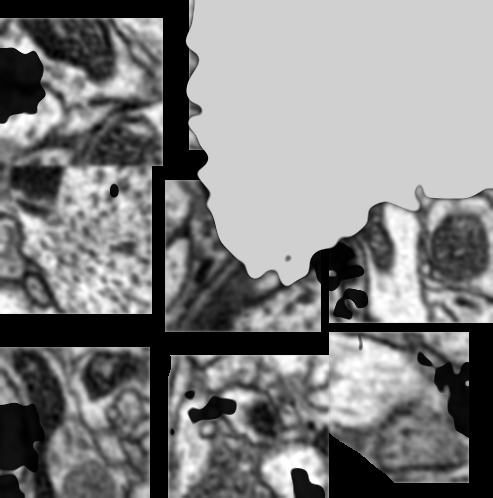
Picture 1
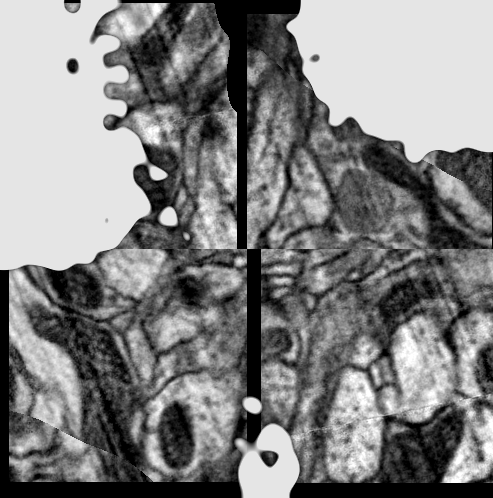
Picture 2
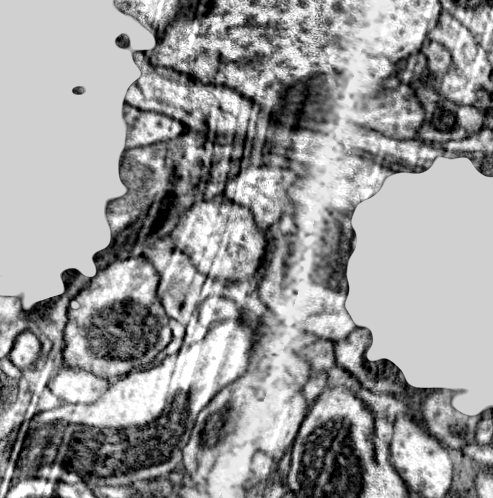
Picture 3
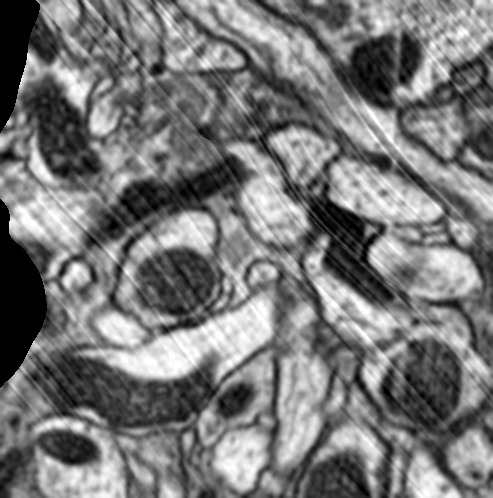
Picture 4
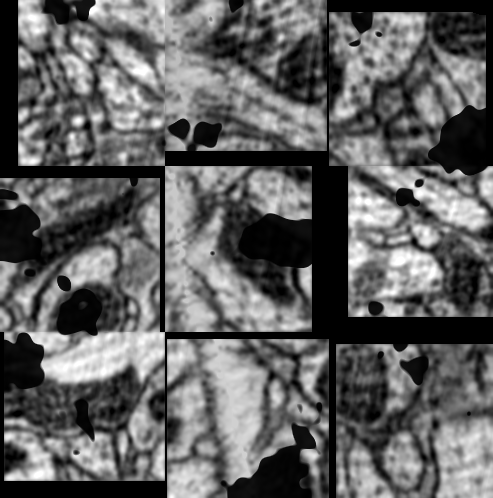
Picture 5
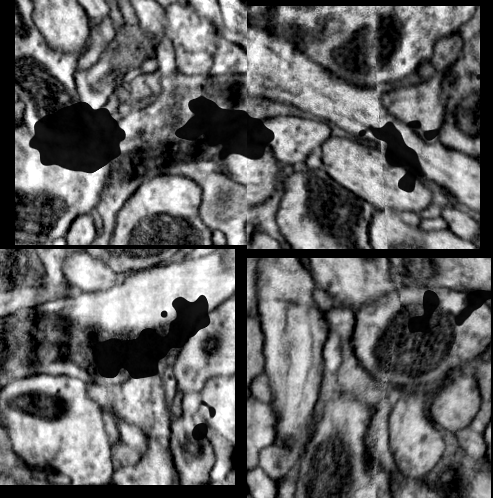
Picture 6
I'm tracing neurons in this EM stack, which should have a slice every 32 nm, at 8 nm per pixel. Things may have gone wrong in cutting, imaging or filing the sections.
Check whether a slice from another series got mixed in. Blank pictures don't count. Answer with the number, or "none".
none

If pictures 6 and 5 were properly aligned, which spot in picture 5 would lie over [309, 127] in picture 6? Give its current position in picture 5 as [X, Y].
[251, 144]

